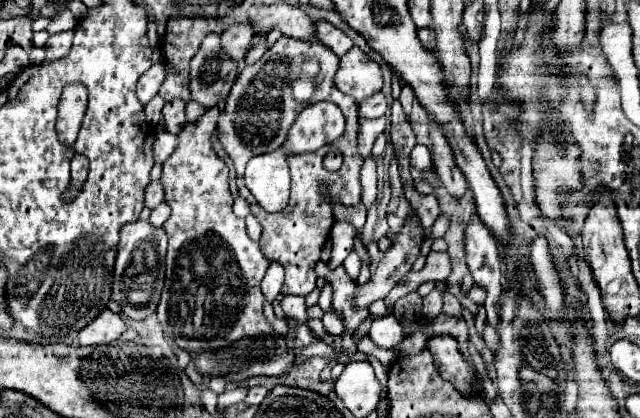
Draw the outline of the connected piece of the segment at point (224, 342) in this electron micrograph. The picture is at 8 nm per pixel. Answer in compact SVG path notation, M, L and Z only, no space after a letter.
M217 106L207 110L197 123L187 124L177 135L179 145L175 153L163 163L161 175L165 201L169 203L173 213L163 225L169 237L169 249L165 287L157 305L157 317L165 335L193 355L199 355L203 351L227 349L227 345L233 345L243 337L275 335L271 323L263 313L265 297L261 293L261 281L265 277L269 261L263 259L259 243L247 235L245 219L239 219L233 213L233 197L227 183L229 169L215 155L212 147L212 135L216 131L220 111Z

